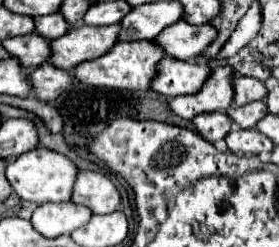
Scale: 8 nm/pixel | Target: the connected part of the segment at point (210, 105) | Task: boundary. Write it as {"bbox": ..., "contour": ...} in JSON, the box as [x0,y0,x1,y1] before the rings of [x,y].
{"bbox":[169,67,233,119],"contour":[[[231,67],[213,69],[211,77],[203,83],[203,89],[193,95],[181,95],[169,99],[169,109],[181,119],[193,119],[201,113],[223,111],[233,103],[233,85],[231,85]]]}

